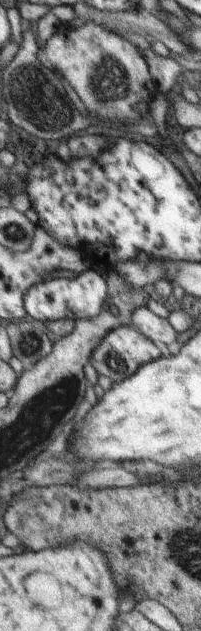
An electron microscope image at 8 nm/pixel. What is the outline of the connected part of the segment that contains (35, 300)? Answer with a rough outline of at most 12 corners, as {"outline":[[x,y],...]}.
{"outline":[[97,271],[50,279],[26,293],[27,316],[91,319],[107,283]]}

